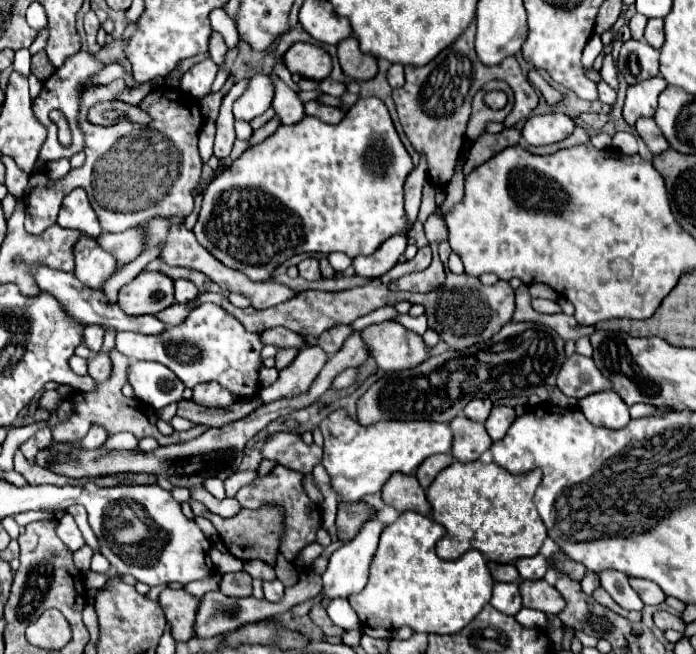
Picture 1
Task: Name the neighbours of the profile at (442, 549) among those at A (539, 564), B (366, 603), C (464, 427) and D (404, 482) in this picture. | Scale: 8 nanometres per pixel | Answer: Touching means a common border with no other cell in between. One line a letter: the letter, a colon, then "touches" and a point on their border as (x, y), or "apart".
A: touches (525, 556)
B: touches (461, 554)
C: touches (467, 462)
D: touches (428, 501)

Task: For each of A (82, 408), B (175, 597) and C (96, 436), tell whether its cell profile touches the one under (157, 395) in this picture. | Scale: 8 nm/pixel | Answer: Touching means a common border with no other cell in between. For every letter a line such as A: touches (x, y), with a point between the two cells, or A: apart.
A: touches (145, 403)
B: apart
C: apart

